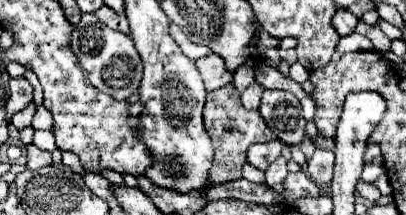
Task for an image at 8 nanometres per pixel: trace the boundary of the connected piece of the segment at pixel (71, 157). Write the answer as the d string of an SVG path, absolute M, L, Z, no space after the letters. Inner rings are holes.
M70 151L62 152L62 163L70 167L72 171L77 174L83 175L84 169L80 164L79 158Z

